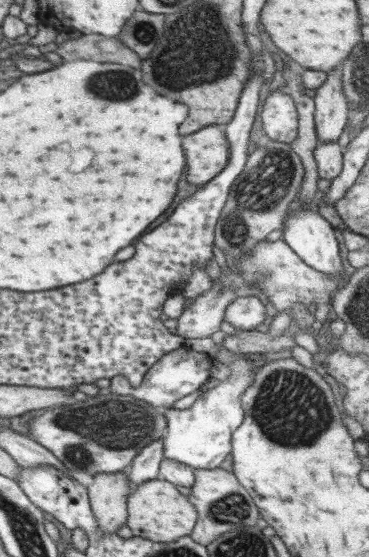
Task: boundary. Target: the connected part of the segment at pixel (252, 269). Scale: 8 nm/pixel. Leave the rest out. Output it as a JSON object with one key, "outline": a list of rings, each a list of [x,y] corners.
{"outline":[[[264,239],[258,242],[251,249],[251,253],[248,252],[237,266],[240,273],[229,272],[218,276],[216,281],[212,281],[212,286],[208,290],[188,300],[184,311],[176,318],[176,326],[173,328],[178,335],[184,339],[209,337],[214,331],[219,330],[225,310],[231,302],[234,302],[237,297],[257,296],[259,291],[267,297],[267,301],[270,301],[277,312],[288,311],[294,303],[302,303],[305,306],[315,303],[316,319],[325,319],[328,307],[333,302],[334,292],[344,284],[342,278],[333,278],[305,265],[289,244],[281,239],[275,241]]]}

